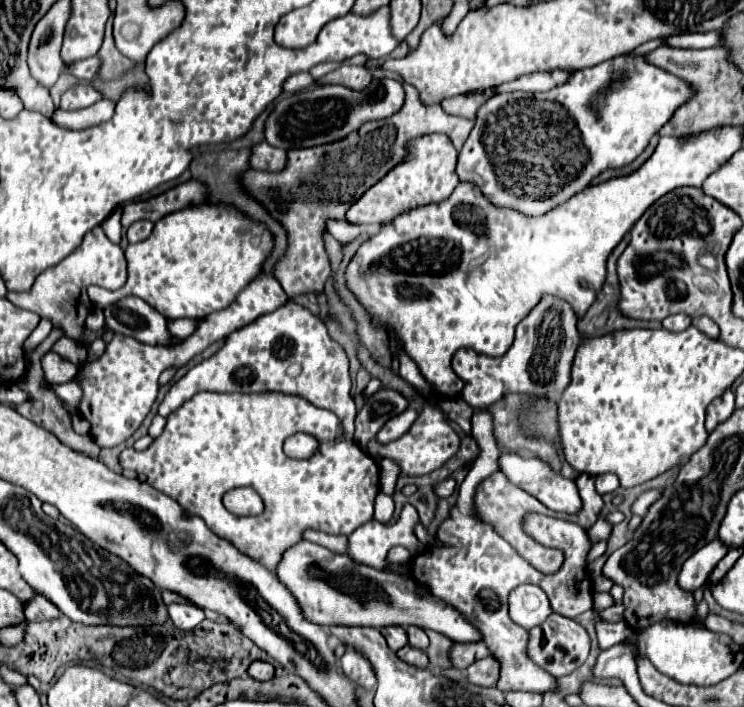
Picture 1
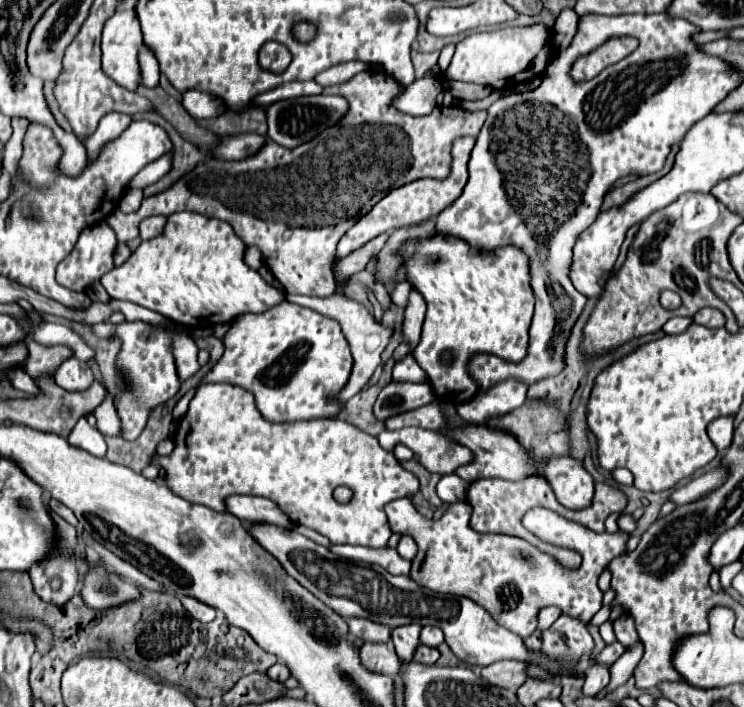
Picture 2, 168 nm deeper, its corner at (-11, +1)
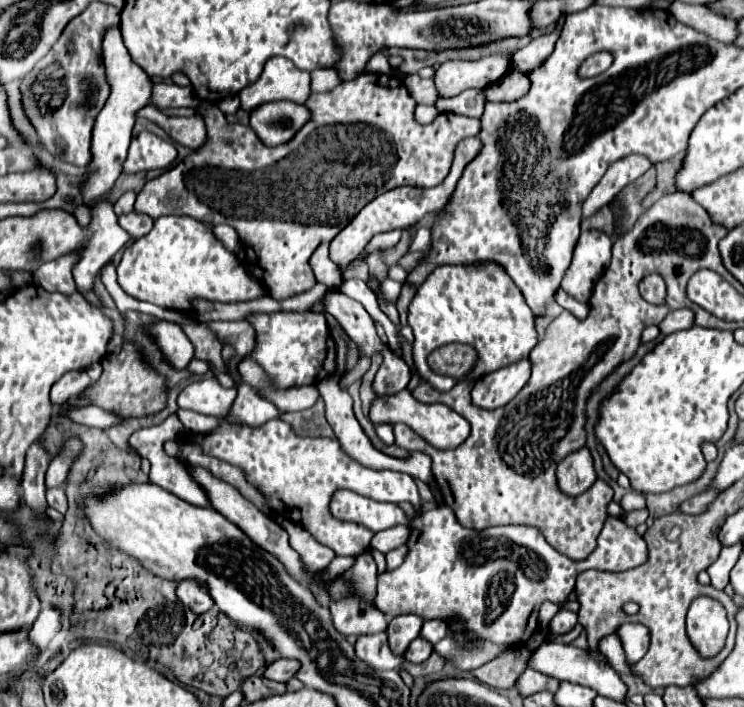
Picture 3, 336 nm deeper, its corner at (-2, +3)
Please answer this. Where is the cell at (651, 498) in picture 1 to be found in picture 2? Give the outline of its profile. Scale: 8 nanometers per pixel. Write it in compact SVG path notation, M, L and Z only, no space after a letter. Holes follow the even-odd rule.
M719 467L717 471L711 471L711 473L705 473L693 481L689 481L685 487L679 487L671 493L669 501L677 503L677 505L683 505L683 503L691 503L703 495L707 495L709 491L713 491L713 487L719 487L723 483L723 479L727 477L727 471L723 467Z

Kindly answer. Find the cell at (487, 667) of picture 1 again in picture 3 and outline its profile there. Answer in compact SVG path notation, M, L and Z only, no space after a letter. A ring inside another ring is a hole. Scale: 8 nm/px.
M514 647L506 649L506 653L500 653L492 661L484 663L482 667L474 669L472 675L490 687L496 689L510 689L516 685L518 677L528 669L528 659L532 651L528 647Z

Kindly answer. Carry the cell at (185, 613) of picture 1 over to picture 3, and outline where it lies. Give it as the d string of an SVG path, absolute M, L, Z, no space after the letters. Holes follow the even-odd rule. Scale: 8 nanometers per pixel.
M182 581L178 585L178 597L194 613L204 613L214 605L210 593L206 593L206 585L198 585L198 581Z

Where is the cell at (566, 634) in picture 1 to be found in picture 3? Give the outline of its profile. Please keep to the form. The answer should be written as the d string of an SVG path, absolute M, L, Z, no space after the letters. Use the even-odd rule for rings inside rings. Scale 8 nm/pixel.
M560 611L556 613L556 617L550 621L550 633L552 635L562 635L568 633L574 625L578 623L578 615L574 611Z

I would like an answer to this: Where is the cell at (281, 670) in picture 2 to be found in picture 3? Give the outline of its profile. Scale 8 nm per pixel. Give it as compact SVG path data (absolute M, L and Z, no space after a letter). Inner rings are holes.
M276 659L276 661L272 661L272 663L266 667L264 675L266 675L268 679L272 679L272 681L288 683L288 681L298 673L298 669L300 669L300 665L298 665L298 661L294 661L294 659Z

